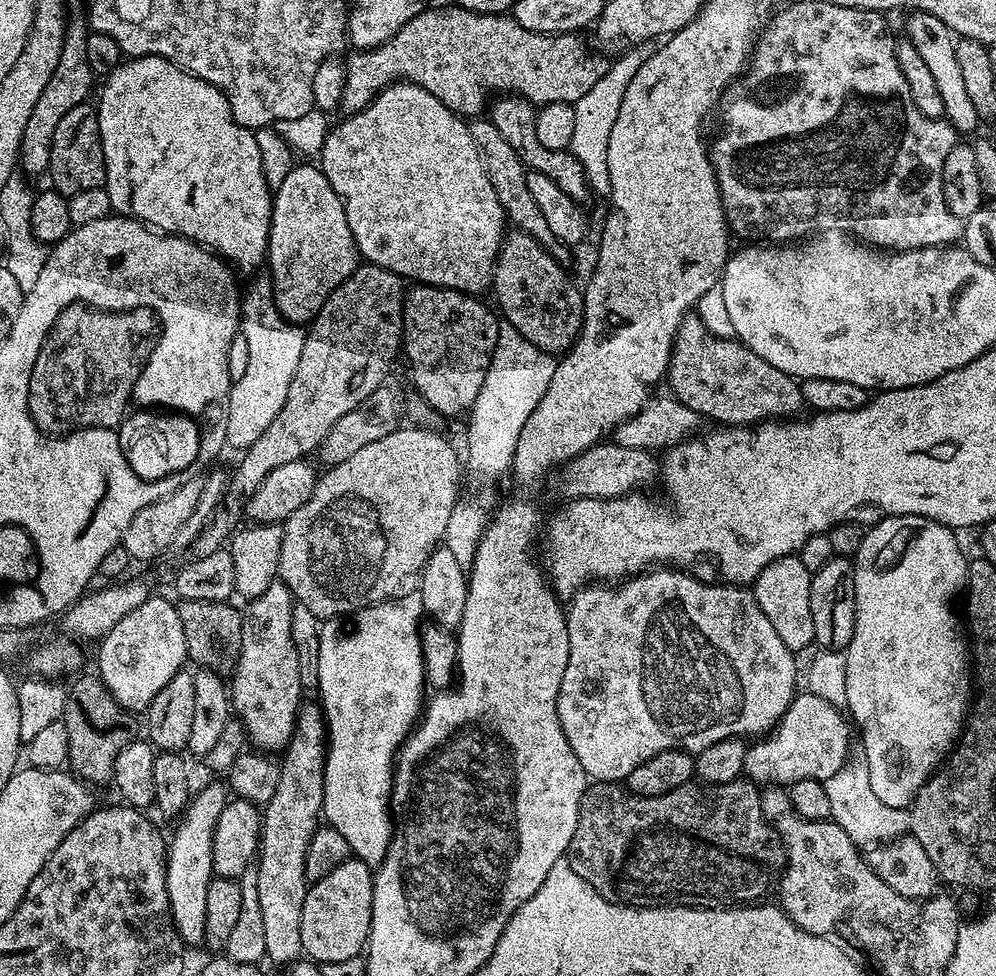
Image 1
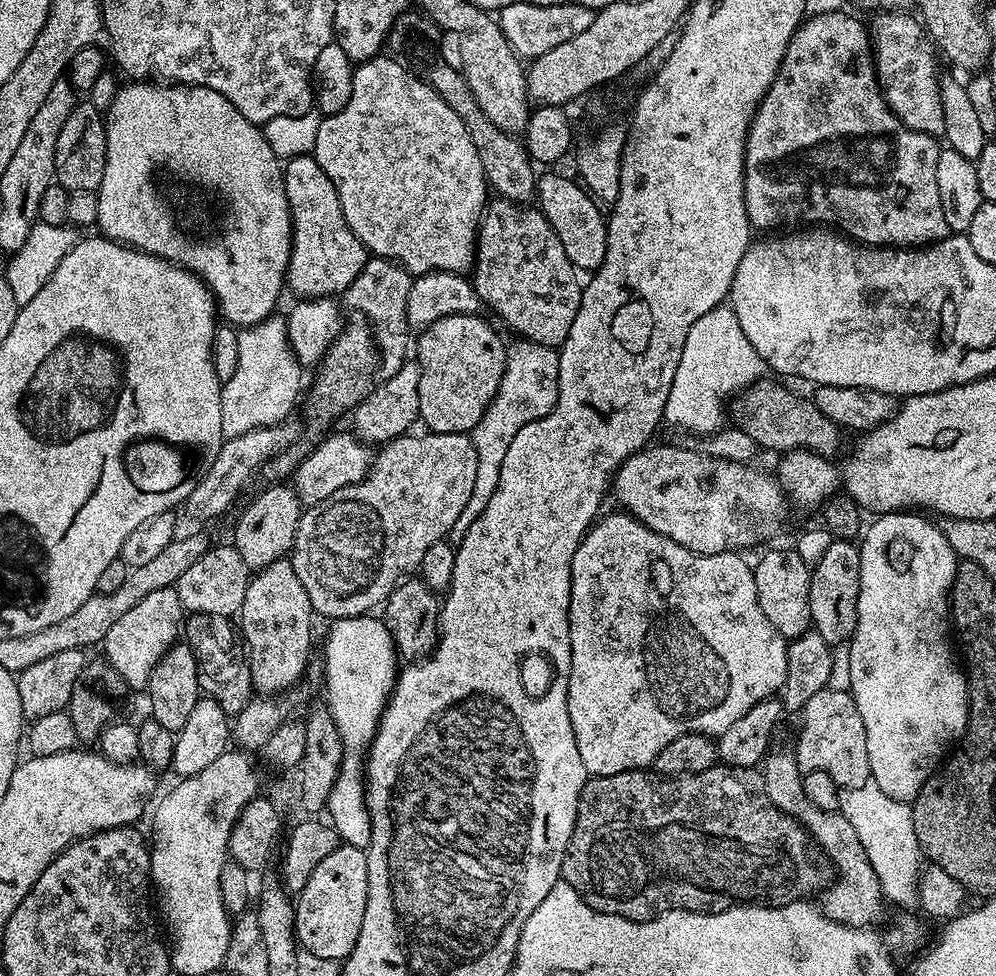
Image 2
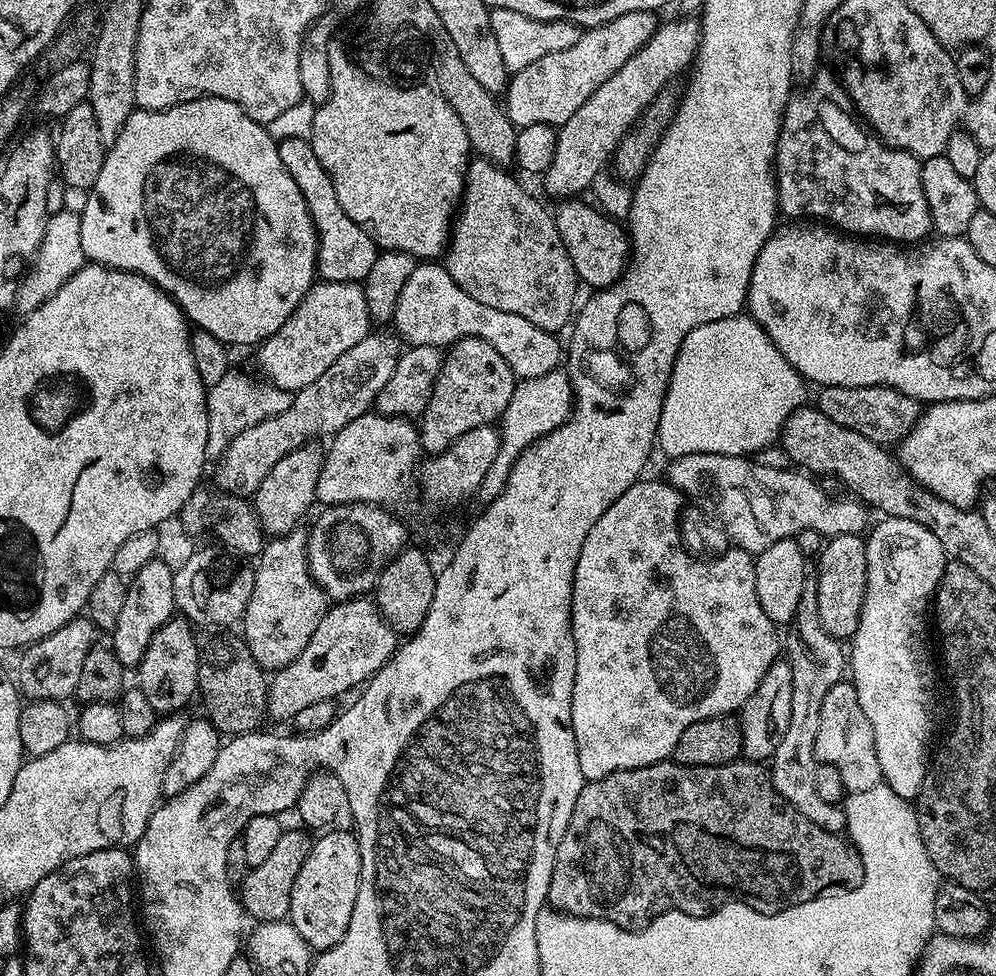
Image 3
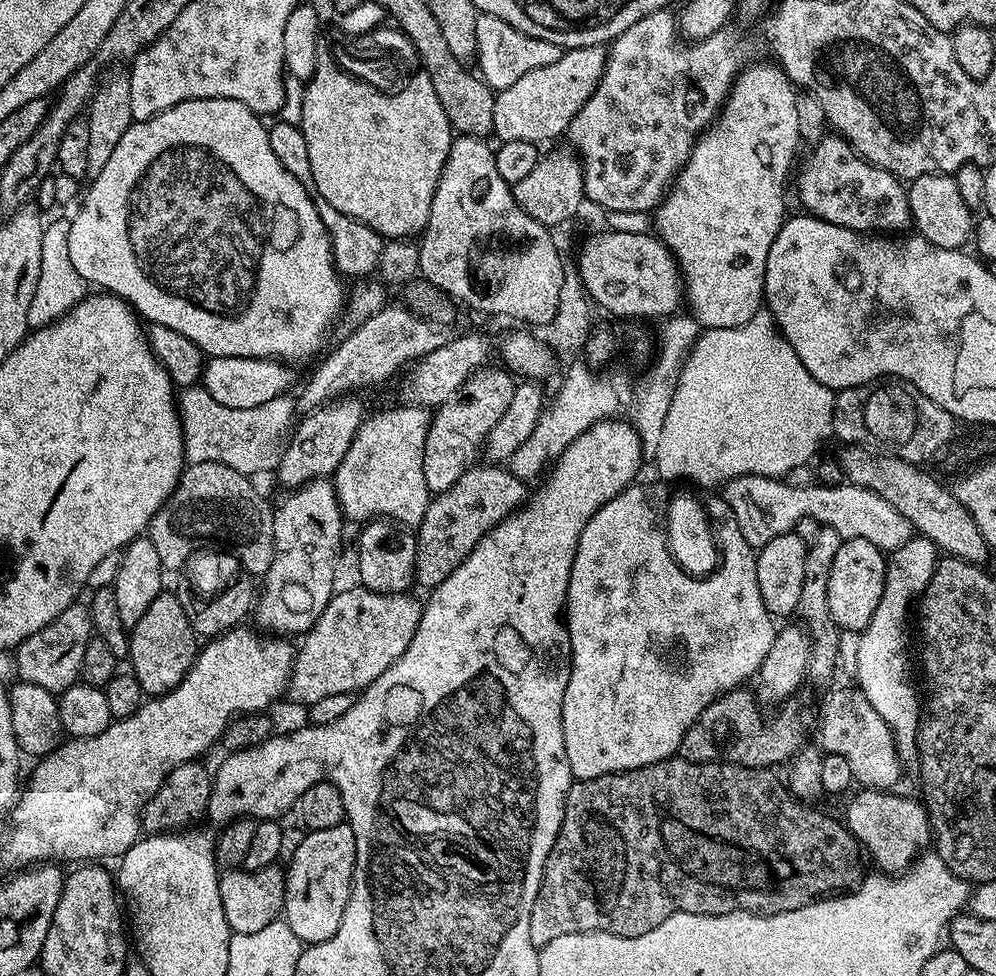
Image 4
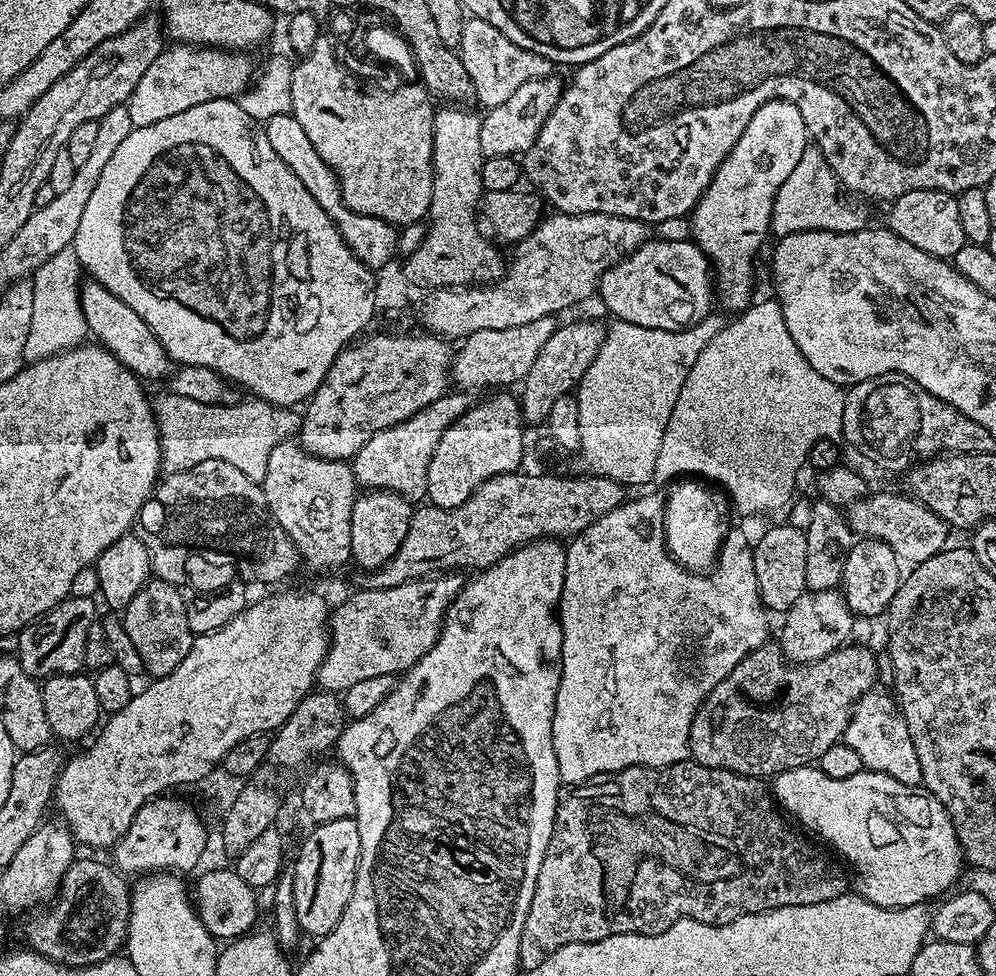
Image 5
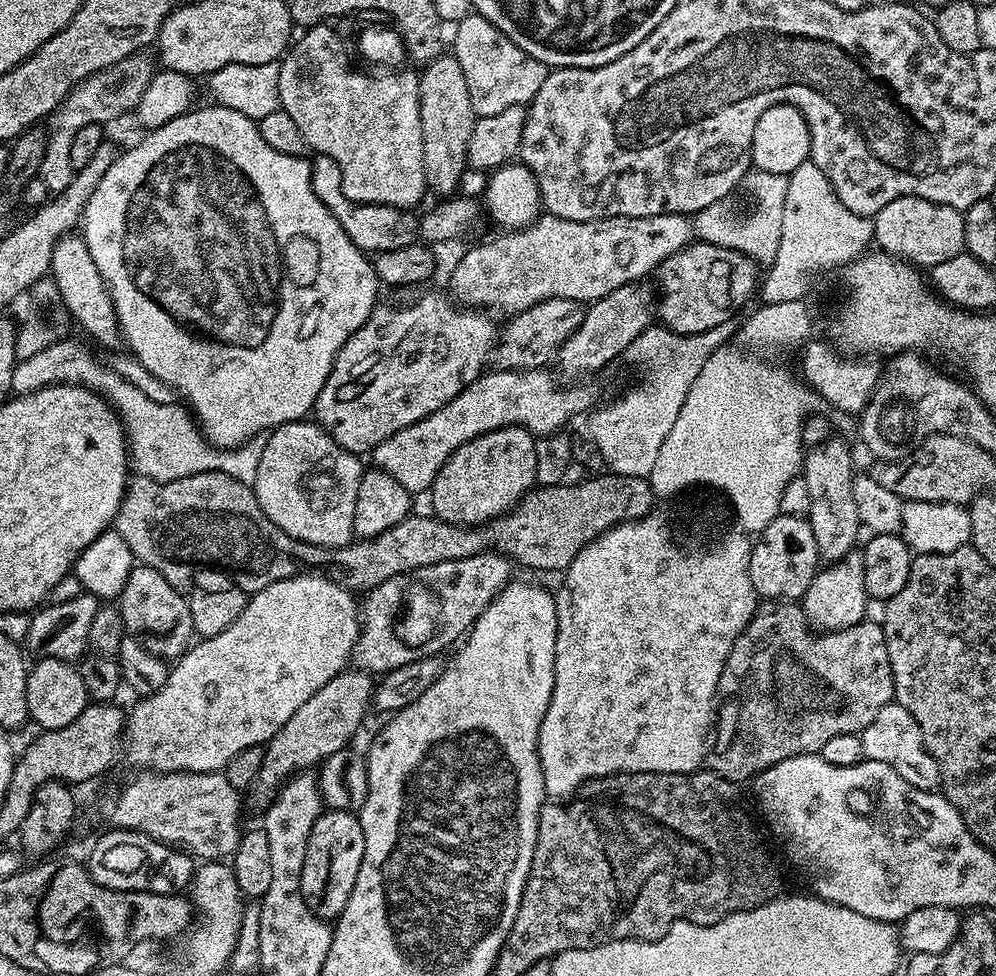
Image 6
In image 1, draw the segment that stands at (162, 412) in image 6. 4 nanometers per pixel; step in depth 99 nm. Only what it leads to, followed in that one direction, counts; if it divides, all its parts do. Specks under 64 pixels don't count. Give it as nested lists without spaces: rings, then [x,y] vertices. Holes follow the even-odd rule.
[[[256,274],[252,285],[246,288],[240,302],[239,335],[246,338],[246,374],[232,381],[228,395],[226,418],[226,444],[229,449],[249,448],[266,431],[266,426],[278,418],[278,410],[286,402],[290,382],[294,382],[294,370],[298,370],[298,358],[302,358],[305,329],[291,324],[278,310],[271,275]]]

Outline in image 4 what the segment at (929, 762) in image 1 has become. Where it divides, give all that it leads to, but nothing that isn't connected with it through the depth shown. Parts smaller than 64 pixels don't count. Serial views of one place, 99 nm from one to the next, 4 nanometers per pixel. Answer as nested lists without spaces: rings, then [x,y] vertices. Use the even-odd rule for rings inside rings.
[[[916,534],[887,557],[888,569],[882,590],[882,602],[874,610],[874,618],[859,633],[856,644],[856,680],[861,692],[866,694],[870,706],[878,710],[882,722],[890,726],[896,739],[896,750],[901,761],[915,761],[918,753],[916,739],[920,733],[922,700],[916,697],[912,685],[912,668],[908,665],[908,611],[926,590],[938,563],[938,549],[925,536]]]

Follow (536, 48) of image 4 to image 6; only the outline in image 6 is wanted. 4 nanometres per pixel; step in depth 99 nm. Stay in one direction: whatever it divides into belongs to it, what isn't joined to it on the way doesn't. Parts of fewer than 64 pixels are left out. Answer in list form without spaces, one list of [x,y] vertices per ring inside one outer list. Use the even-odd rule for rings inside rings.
[[[469,14],[455,28],[456,37],[452,44],[450,40],[450,48],[458,66],[462,66],[462,74],[466,74],[470,106],[476,111],[477,117],[498,114],[502,110],[510,110],[510,106],[532,103],[534,94],[538,94],[542,82],[546,82],[549,65],[538,62],[510,42],[510,38],[506,38],[506,34],[502,34],[502,30],[495,28],[484,16]]]

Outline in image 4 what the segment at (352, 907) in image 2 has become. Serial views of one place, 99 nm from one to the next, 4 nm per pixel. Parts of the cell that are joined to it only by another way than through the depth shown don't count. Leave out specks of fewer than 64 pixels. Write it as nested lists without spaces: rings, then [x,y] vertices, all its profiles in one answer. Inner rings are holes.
[[[345,823],[338,826],[330,826],[330,830],[314,830],[304,834],[300,840],[300,845],[292,852],[292,861],[286,864],[286,875],[284,877],[284,910],[282,919],[288,923],[290,930],[294,930],[294,934],[299,938],[301,945],[317,944],[318,942],[326,942],[330,938],[334,938],[334,934],[338,934],[338,926],[342,926],[342,914],[346,914],[346,906],[348,899],[352,893],[352,871],[356,869],[356,843],[354,842],[354,830]]]

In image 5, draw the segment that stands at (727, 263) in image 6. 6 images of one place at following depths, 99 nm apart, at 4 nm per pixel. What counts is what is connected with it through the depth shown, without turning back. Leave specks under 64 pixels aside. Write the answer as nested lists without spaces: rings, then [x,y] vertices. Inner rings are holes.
[[[649,238],[644,245],[627,253],[600,279],[598,300],[605,304],[616,320],[653,330],[680,331],[707,318],[714,308],[714,273],[707,254],[691,239],[661,240]]]

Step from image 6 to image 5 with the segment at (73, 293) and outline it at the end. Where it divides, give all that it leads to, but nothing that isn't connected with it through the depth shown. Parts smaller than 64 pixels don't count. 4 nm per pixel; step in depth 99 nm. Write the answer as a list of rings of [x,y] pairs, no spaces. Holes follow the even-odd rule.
[[[88,278],[81,283],[80,302],[89,333],[135,376],[139,376],[141,381],[162,380],[164,382],[172,376],[174,361],[166,354],[162,342],[154,338],[154,332],[150,330],[150,326],[146,326],[146,322],[142,322],[142,318],[138,318],[138,314],[134,314],[134,310],[130,310],[126,302],[122,302],[122,298],[110,294],[110,290],[106,290],[106,286],[102,286],[97,280]]]

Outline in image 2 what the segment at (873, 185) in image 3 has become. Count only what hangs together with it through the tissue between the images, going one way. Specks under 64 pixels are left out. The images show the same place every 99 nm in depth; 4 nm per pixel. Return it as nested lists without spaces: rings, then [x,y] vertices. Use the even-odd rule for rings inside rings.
[[[841,10],[830,14],[808,16],[790,38],[790,46],[780,63],[778,74],[768,93],[760,99],[752,124],[748,128],[748,139],[744,146],[744,201],[748,222],[753,229],[780,228],[783,224],[792,224],[795,220],[808,220],[812,226],[831,226],[847,234],[853,241],[869,246],[895,246],[904,250],[909,246],[927,246],[943,240],[949,235],[946,218],[942,214],[942,198],[938,198],[938,178],[934,170],[938,168],[938,154],[941,145],[936,144],[937,137],[930,132],[919,132],[907,128],[890,110],[880,91],[876,79],[876,62],[872,58],[872,41],[869,29],[856,16],[847,16]]]

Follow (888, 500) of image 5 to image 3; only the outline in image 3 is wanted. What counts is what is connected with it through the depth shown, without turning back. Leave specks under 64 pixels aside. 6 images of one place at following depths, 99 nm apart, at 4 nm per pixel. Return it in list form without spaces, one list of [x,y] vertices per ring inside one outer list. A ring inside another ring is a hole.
[[[690,454],[677,456],[668,468],[667,483],[676,489],[677,493],[689,496],[700,508],[713,512],[720,519],[722,527],[728,531],[731,543],[746,552],[758,554],[766,550],[766,546],[774,546],[779,540],[795,538],[802,530],[818,530],[826,538],[867,533],[869,509],[859,499],[828,497],[821,490],[817,481],[811,475],[800,470],[770,469],[760,466],[753,458],[746,456],[727,456],[726,454]]]

